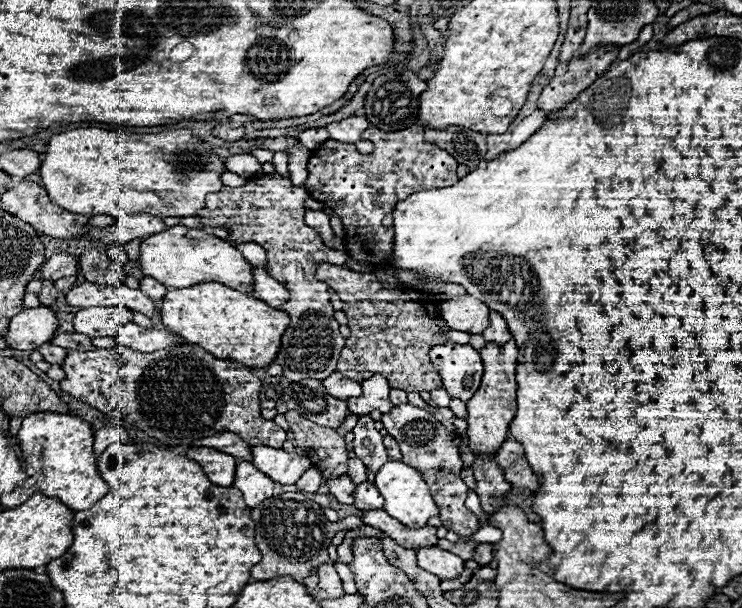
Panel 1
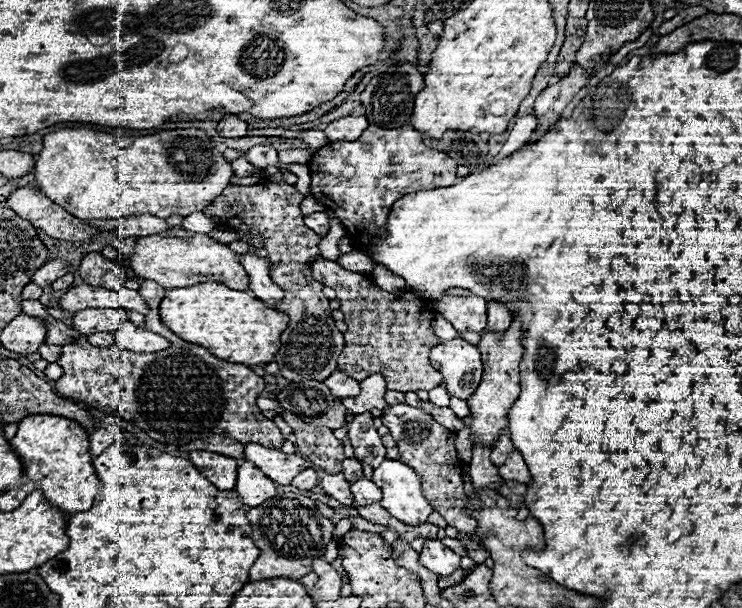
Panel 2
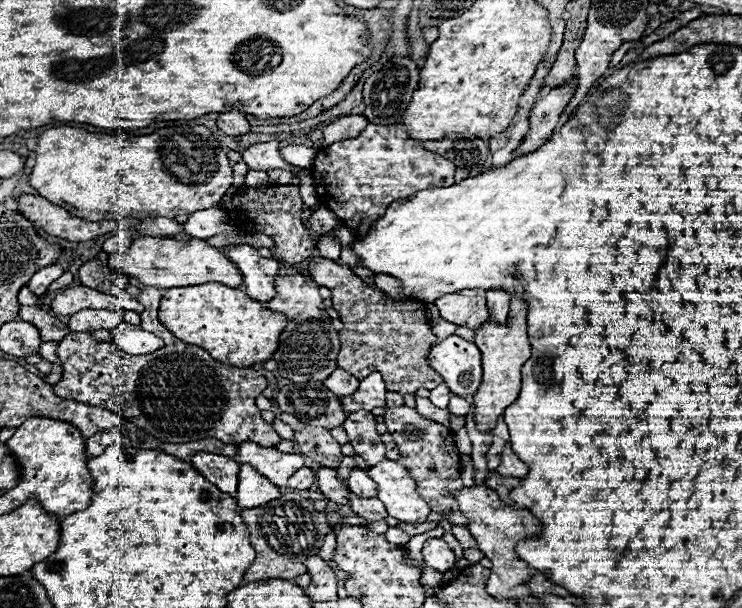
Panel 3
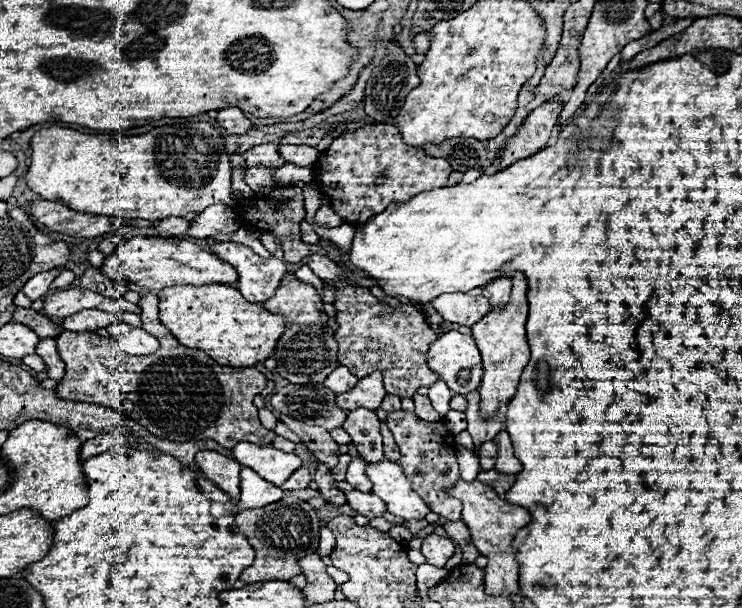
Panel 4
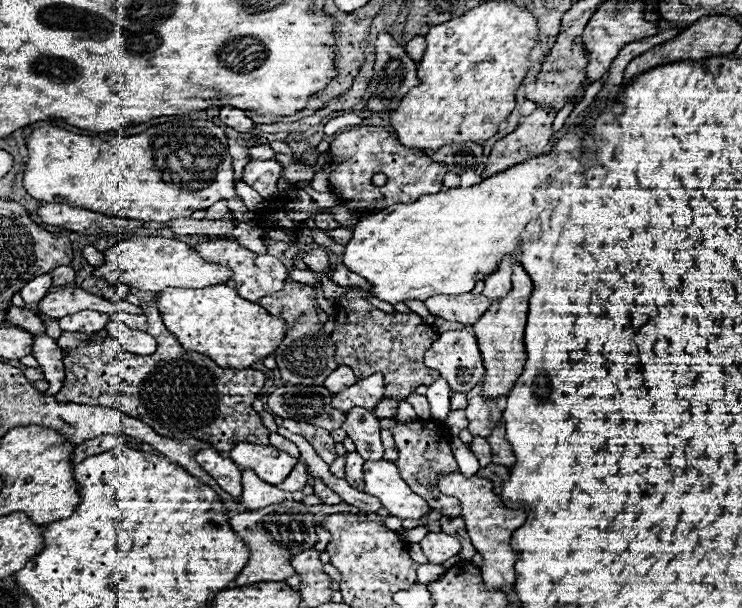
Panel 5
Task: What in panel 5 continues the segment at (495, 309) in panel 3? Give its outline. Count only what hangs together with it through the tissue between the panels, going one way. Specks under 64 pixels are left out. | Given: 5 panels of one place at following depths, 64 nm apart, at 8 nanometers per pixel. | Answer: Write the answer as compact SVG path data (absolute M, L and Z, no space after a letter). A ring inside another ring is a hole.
M504 258L500 268L488 276L486 280L486 286L482 290L484 296L488 296L490 300L502 300L506 296L506 292L512 288L512 264L510 264L510 258Z

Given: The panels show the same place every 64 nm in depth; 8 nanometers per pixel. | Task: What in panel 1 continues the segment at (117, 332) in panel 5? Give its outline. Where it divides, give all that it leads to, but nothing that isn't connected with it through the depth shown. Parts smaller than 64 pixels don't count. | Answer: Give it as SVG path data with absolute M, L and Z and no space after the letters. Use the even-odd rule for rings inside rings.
M134 322L126 324L126 328L122 328L122 332L116 336L115 340L117 344L132 348L136 352L144 352L144 354L180 344L180 338L168 330L142 328Z

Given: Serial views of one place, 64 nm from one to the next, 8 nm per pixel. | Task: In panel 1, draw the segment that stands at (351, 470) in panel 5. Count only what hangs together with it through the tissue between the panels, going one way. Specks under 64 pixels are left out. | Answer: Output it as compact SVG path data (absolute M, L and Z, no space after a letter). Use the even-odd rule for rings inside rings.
M364 482L358 486L356 490L356 502L354 506L358 510L364 510L364 512L370 512L370 510L384 510L384 500L378 492L378 488L374 488L374 484L370 482Z

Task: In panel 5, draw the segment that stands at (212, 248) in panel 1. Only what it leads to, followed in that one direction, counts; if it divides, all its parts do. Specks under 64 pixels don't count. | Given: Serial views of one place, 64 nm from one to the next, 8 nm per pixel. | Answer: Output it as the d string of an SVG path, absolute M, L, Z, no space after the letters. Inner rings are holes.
M132 236L130 240L116 244L104 256L106 262L94 270L96 276L102 276L114 286L126 284L144 292L162 292L168 286L204 288L214 284L226 284L230 280L230 268L204 260L190 244L176 238Z

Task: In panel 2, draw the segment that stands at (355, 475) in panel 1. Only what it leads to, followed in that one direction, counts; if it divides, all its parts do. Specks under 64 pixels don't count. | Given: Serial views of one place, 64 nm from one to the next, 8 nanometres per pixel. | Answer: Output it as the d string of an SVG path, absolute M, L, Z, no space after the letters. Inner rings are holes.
M346 458L342 472L344 472L346 480L350 480L350 482L354 482L354 480L358 480L358 478L364 476L362 474L362 462L356 460L356 458Z

